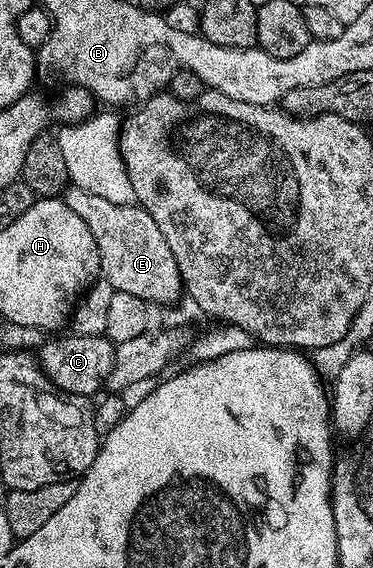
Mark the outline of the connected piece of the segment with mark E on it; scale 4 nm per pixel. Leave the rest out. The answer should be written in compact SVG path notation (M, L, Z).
M69 185L63 191L64 202L79 218L86 220L98 244L100 276L112 290L127 292L147 303L168 306L181 299L183 281L174 254L159 231L154 218L139 204L115 205L81 186Z

